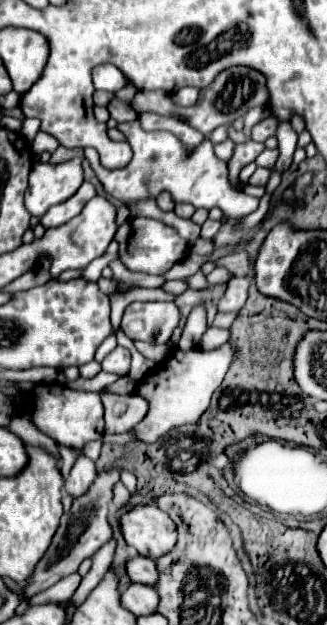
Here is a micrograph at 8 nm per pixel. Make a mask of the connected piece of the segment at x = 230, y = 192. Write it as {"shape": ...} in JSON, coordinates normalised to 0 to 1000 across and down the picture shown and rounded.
{"shape":[[[379,195],[361,198],[361,208],[373,208],[391,221],[391,230],[404,234],[404,256],[391,266],[367,272],[324,272],[300,259],[300,243],[287,237],[257,237],[257,253],[281,262],[287,275],[300,278],[306,291],[318,294],[318,304],[385,326],[391,320],[434,320],[434,317],[477,317],[489,307],[520,307],[532,323],[575,323],[593,333],[673,333],[703,349],[740,349],[752,342],[771,342],[789,333],[789,317],[758,314],[709,298],[697,288],[697,266],[654,246],[654,230],[642,221],[624,221],[618,230],[593,240],[569,240],[557,227],[502,208],[446,211],[428,205],[428,195]]]}

